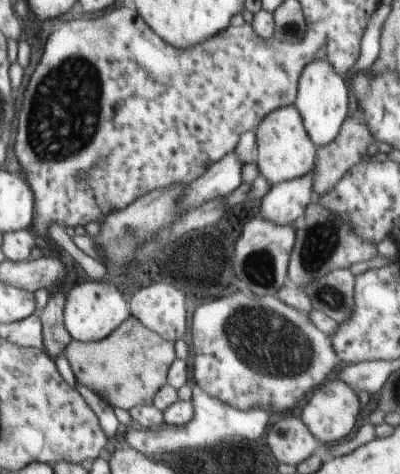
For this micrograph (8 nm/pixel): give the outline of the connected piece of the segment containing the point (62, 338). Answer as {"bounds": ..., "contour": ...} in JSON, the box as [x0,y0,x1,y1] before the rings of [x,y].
{"bounds":[38,293,72,361],"contour":[[[57,293],[48,299],[46,307],[38,313],[42,323],[43,347],[53,361],[59,353],[64,353],[72,340],[64,324],[65,300],[63,293]]]}

